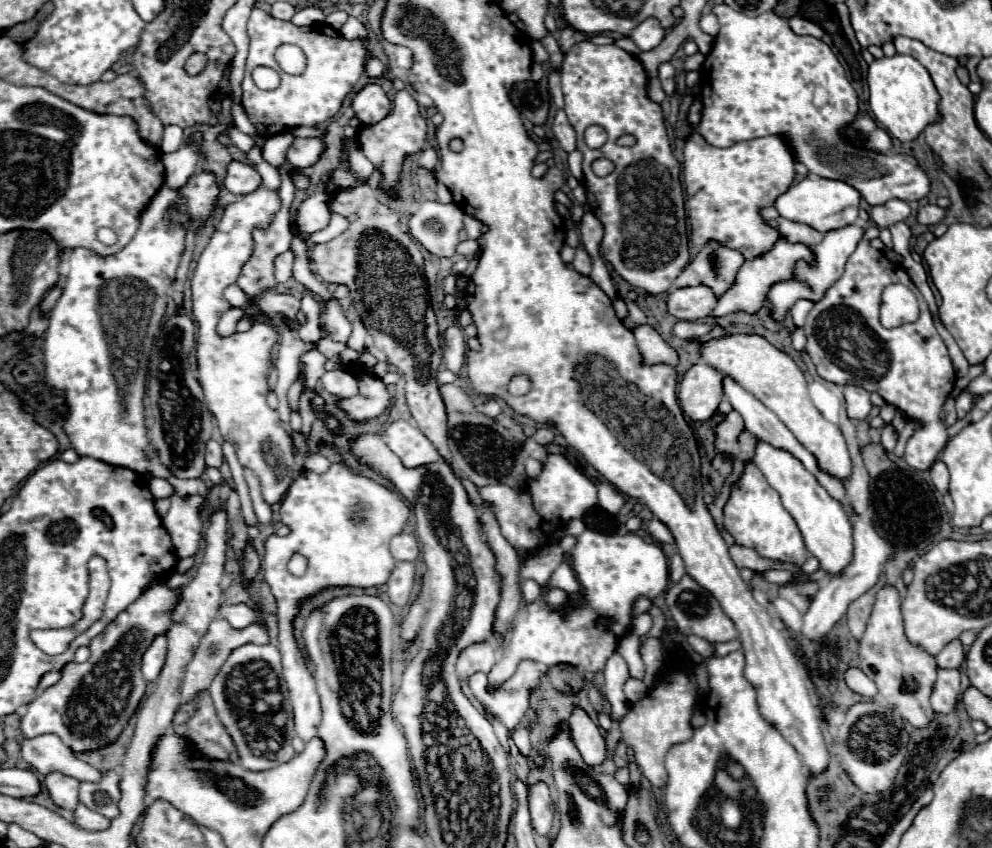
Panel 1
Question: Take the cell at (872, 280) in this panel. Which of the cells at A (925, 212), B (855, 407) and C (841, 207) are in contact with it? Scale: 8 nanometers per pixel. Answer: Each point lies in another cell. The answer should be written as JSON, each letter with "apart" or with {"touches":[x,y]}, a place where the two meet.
{"A":"apart","B":{"touches":[858,386]},"C":"apart"}

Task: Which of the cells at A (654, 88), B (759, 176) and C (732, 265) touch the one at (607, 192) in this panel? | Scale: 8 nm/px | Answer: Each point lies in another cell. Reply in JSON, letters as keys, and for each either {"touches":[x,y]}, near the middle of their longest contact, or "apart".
{"A":{"touches":[648,95]},"B":{"touches":[683,190]},"C":{"touches":[681,272]}}

